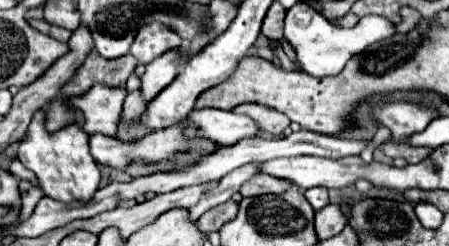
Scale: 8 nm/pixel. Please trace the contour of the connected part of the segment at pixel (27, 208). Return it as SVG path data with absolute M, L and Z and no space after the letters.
M20 180L20 192L22 192L22 214L20 214L20 222L24 222L24 218L28 218L34 210L34 206L38 204L38 200L44 196L42 190L26 180Z

